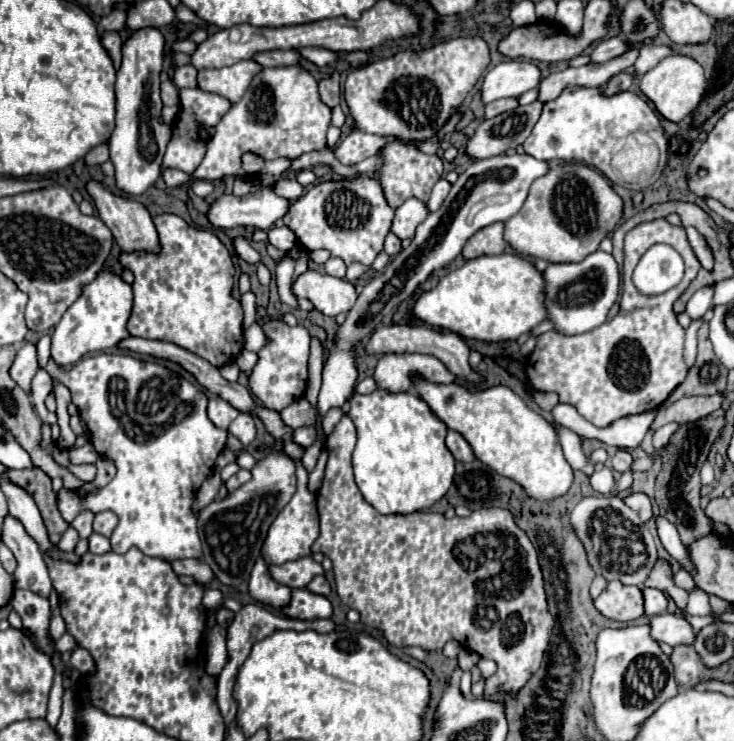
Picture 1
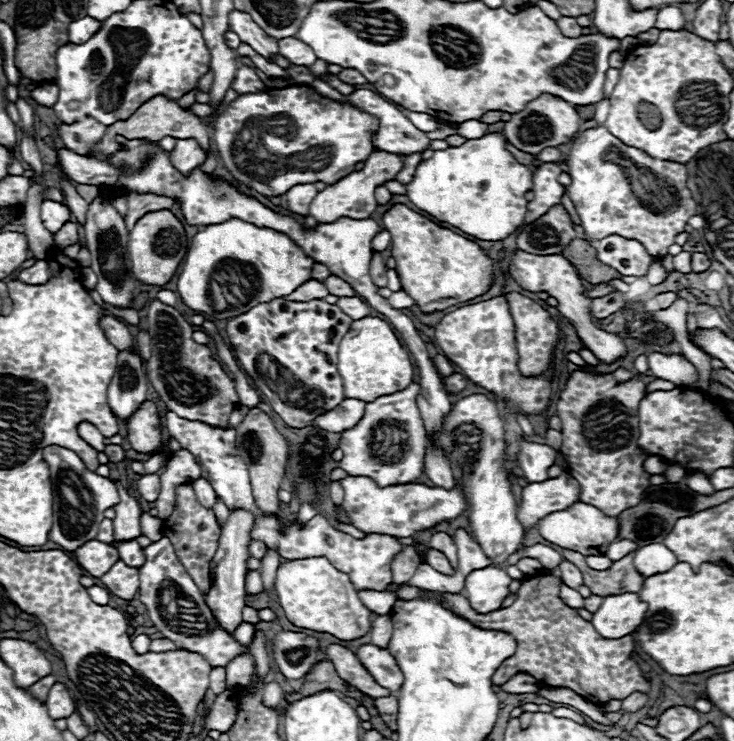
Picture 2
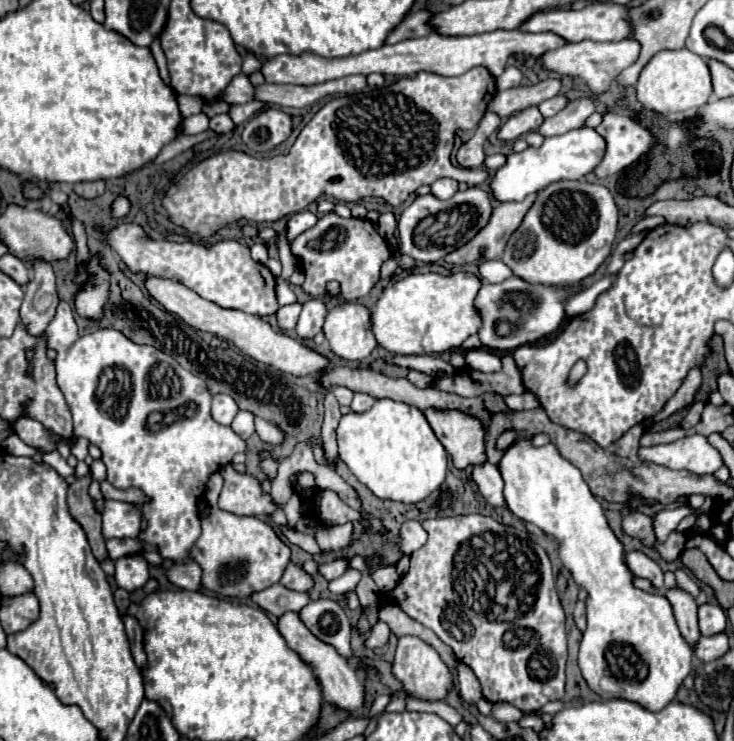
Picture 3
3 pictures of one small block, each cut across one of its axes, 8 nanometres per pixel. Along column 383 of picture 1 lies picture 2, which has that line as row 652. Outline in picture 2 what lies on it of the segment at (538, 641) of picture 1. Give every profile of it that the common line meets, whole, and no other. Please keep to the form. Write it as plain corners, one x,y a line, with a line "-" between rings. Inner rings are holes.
528,576
520,586
518,598
512,606
488,612
486,616
474,612
462,594
446,594
442,608
454,612
456,616
468,620
482,630
506,632
516,640
514,656
506,658
492,676
494,686
502,686
506,680
520,672
532,674
544,686
570,688
582,698
594,704
606,704
610,700
624,700
634,692
648,694
650,682
642,676
638,664
632,660
634,640
632,636
622,636
616,640
602,638
592,622
582,620
574,608
568,608
554,588
554,576

